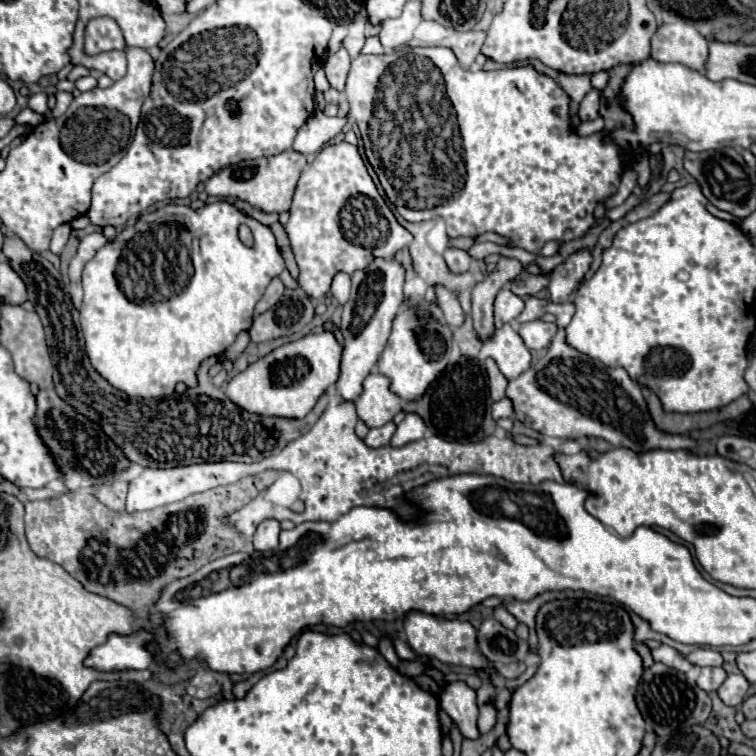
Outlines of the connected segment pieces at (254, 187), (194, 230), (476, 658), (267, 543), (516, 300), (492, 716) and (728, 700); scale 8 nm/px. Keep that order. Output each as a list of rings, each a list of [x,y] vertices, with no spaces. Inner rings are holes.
[[[286,150],[276,156],[268,158],[256,158],[256,160],[242,160],[238,164],[226,166],[224,170],[216,172],[208,182],[206,182],[206,192],[210,196],[236,196],[244,202],[248,202],[252,208],[258,208],[262,212],[286,212],[290,210],[292,196],[296,182],[306,166],[306,156],[294,150]]]
[[[228,202],[206,204],[200,210],[168,204],[144,214],[136,224],[106,242],[84,268],[80,326],[86,340],[86,354],[96,372],[128,396],[160,398],[172,394],[178,382],[196,386],[200,362],[226,352],[236,336],[252,326],[256,302],[262,298],[270,280],[282,270],[284,260],[270,228],[242,214]],[[240,224],[252,230],[252,246],[240,242]]]
[[[412,610],[404,616],[404,632],[406,632],[410,648],[420,656],[438,658],[446,664],[460,664],[460,666],[468,666],[468,668],[488,668],[486,658],[480,654],[480,650],[476,646],[476,630],[470,622],[462,622],[456,618],[454,620],[436,618],[432,614]]]
[[[264,520],[254,536],[254,550],[256,552],[264,552],[264,550],[272,550],[278,546],[278,536],[280,536],[280,522],[276,520]]]
[[[502,288],[494,300],[494,326],[500,328],[502,324],[516,320],[522,310],[524,310],[522,298],[512,294],[508,288]]]
[[[484,704],[484,708],[480,708],[480,716],[478,716],[480,734],[486,734],[494,724],[496,724],[496,708],[492,704]]]
[[[741,673],[730,674],[724,684],[718,688],[718,696],[728,706],[740,706],[746,692],[748,692],[748,680]]]

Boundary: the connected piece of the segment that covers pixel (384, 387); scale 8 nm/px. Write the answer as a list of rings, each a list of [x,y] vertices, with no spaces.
[[[372,372],[362,384],[362,394],[356,400],[358,418],[366,422],[368,428],[384,426],[402,410],[402,400],[392,394],[386,376]]]

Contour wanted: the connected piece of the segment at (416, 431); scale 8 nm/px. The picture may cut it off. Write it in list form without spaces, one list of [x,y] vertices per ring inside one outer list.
[[[406,414],[406,418],[396,426],[396,432],[390,440],[392,446],[404,446],[408,442],[414,442],[414,440],[420,440],[426,432],[426,426],[424,426],[424,420],[418,416],[418,414]]]

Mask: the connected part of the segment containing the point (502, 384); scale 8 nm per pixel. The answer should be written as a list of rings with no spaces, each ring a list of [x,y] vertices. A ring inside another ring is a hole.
[[[490,358],[484,362],[486,364],[486,370],[488,370],[488,378],[490,378],[490,394],[494,400],[500,400],[504,398],[504,392],[506,392],[506,384],[508,380],[500,374],[496,362],[492,362]]]

